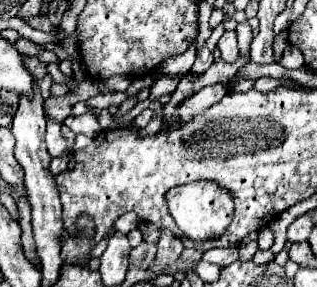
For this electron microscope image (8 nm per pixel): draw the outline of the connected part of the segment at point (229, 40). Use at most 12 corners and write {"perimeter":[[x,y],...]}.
{"perimeter":[[225,31],[217,43],[221,59],[233,65],[239,59],[237,33]]}

